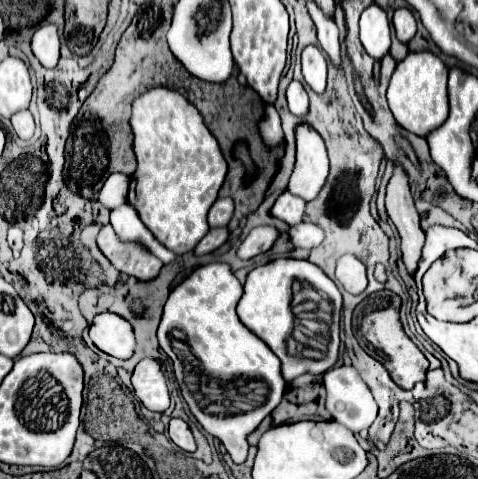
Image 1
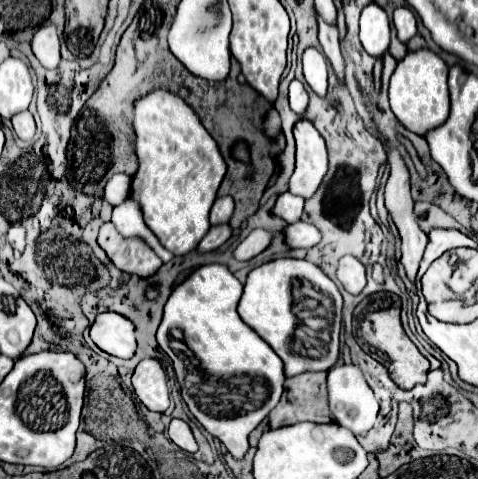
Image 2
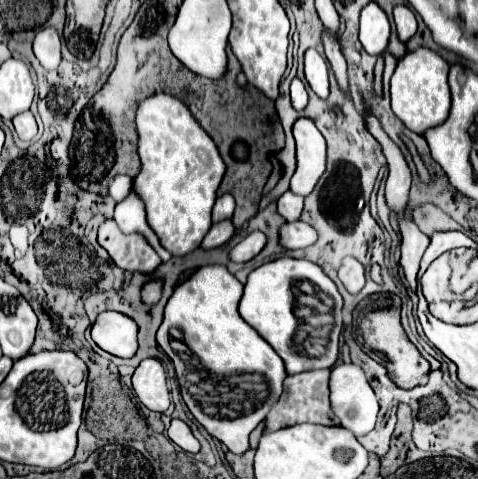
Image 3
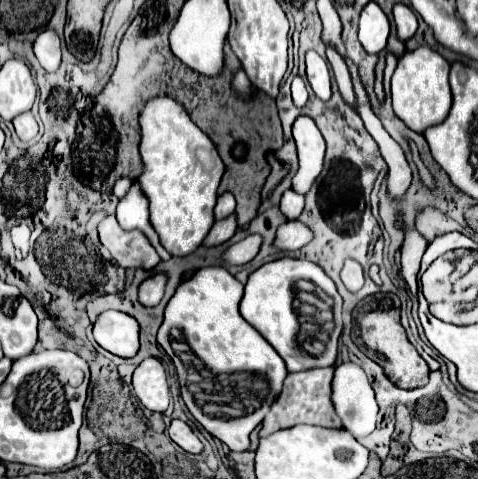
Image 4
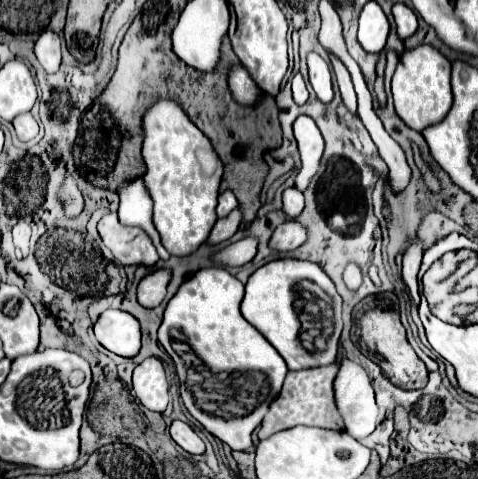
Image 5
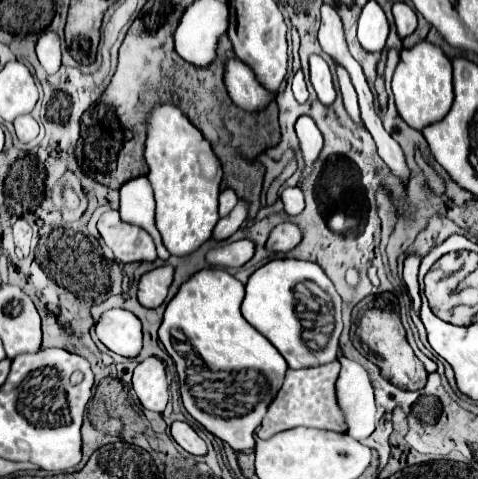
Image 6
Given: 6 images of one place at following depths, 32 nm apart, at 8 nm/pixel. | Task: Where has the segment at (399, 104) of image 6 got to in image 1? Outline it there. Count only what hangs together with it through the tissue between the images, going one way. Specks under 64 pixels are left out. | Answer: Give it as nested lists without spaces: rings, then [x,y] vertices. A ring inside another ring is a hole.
[[[410,52],[402,62],[398,62],[386,92],[390,112],[394,114],[398,126],[416,136],[426,136],[436,126],[442,126],[442,122],[448,118],[446,78],[448,68],[432,52]]]

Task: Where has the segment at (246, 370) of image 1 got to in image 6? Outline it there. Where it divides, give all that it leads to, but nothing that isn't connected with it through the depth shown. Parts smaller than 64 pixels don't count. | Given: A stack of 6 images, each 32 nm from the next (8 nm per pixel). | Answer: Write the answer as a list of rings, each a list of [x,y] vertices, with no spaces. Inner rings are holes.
[[[204,268],[192,278],[188,278],[180,286],[178,294],[168,302],[162,326],[158,330],[160,342],[176,364],[184,408],[208,432],[212,432],[222,442],[230,444],[230,448],[234,448],[236,452],[254,448],[252,434],[260,426],[270,402],[276,398],[288,368],[282,354],[244,320],[244,316],[240,314],[242,300],[242,282],[238,282],[222,268]]]

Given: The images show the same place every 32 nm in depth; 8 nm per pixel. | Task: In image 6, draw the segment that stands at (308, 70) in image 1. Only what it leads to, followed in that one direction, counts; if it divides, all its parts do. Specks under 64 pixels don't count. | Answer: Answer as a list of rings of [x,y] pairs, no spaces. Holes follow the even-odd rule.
[[[312,54],[308,58],[308,64],[310,64],[310,82],[312,82],[312,86],[314,86],[320,102],[326,104],[326,106],[332,104],[334,98],[336,98],[336,92],[334,92],[332,74],[330,74],[328,64],[318,54]]]

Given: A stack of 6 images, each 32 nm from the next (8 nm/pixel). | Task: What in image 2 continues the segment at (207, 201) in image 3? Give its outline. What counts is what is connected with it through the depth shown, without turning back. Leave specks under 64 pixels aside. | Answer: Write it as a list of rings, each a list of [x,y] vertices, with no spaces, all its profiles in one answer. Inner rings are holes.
[[[152,90],[134,104],[134,132],[136,132],[136,156],[138,172],[132,176],[130,198],[138,202],[144,222],[156,234],[160,244],[176,256],[192,252],[210,228],[208,214],[216,200],[216,192],[226,174],[226,162],[218,150],[216,140],[202,126],[198,114],[178,96],[168,90]]]

